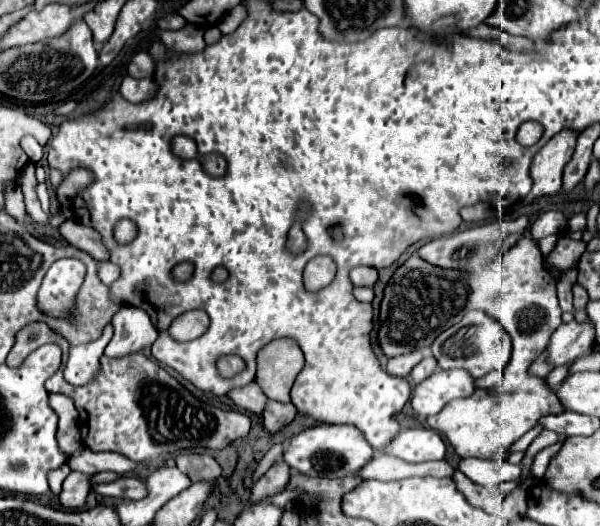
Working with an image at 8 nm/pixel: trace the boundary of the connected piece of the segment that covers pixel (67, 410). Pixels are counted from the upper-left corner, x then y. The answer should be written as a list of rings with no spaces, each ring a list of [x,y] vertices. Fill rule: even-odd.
[[[49,394],[49,406],[59,416],[57,442],[65,454],[73,454],[81,446],[81,432],[77,428],[77,410],[73,402],[63,394]]]

